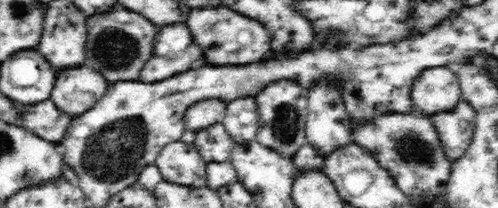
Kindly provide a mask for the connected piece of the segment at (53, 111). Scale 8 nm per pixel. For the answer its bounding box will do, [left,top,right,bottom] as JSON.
[18,98,74,145]

